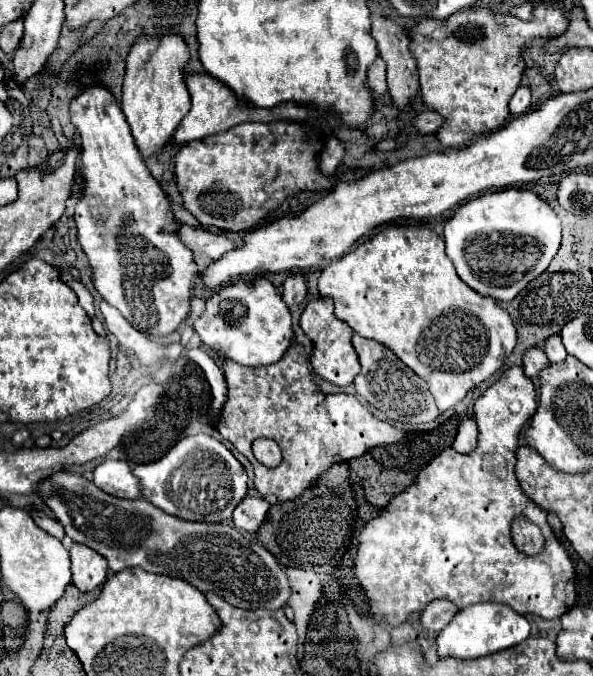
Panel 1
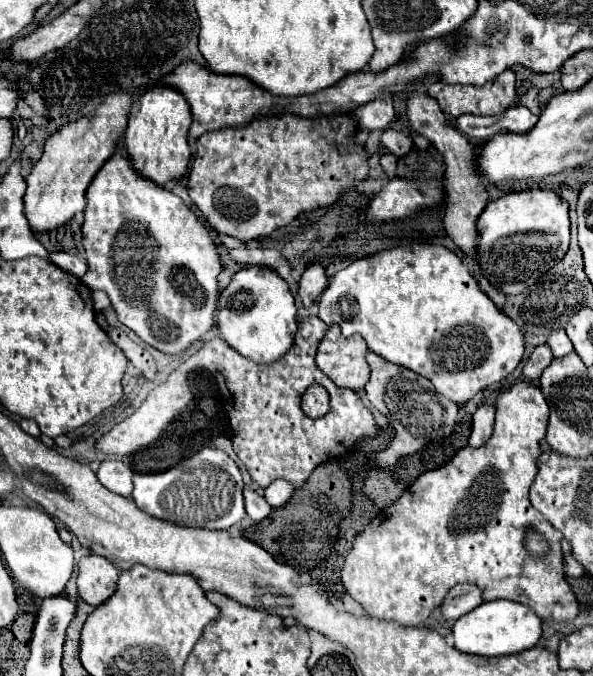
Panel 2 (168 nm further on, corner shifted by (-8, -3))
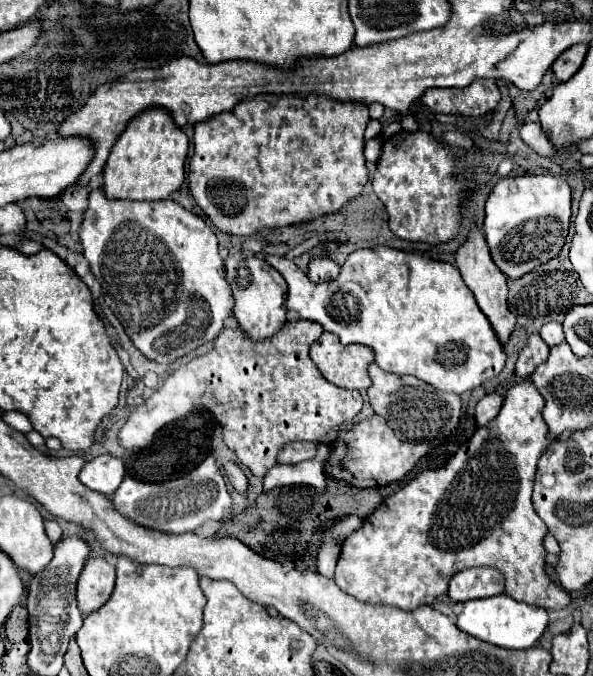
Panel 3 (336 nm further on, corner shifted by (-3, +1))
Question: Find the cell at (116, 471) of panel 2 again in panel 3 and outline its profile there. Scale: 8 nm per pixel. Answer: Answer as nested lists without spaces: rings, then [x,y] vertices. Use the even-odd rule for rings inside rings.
[[[99,455],[85,463],[79,479],[93,491],[113,495],[125,477],[125,465],[113,455]]]

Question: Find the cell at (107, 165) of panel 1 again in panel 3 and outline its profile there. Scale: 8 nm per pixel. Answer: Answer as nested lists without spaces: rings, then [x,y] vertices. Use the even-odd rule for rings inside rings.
[[[99,187],[99,189],[91,189],[89,193],[89,207],[83,215],[83,223],[81,223],[81,229],[79,229],[79,239],[81,239],[81,245],[83,245],[83,255],[85,259],[89,261],[89,267],[91,267],[91,273],[97,277],[97,281],[101,283],[103,287],[103,293],[105,293],[105,301],[109,305],[109,309],[115,313],[115,317],[119,319],[119,323],[125,327],[127,335],[131,337],[133,345],[145,353],[149,359],[157,361],[157,363],[171,363],[175,361],[177,357],[193,351],[195,347],[215,339],[215,335],[223,329],[223,321],[227,317],[231,317],[231,309],[233,309],[233,295],[229,291],[229,283],[225,281],[225,265],[219,257],[219,247],[217,247],[217,237],[215,233],[211,231],[211,227],[195,213],[183,209],[177,201],[171,201],[171,199],[165,199],[165,201],[153,201],[153,203],[141,203],[141,201],[125,201],[125,199],[109,199],[105,195],[105,191]]]

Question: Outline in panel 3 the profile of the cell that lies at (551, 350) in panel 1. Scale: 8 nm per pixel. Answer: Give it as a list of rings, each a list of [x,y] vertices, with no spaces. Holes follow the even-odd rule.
[[[555,321],[545,323],[545,325],[541,327],[539,335],[541,335],[541,339],[543,339],[549,347],[559,345],[559,343],[565,341],[565,335],[563,335],[563,329],[561,329],[561,323],[555,323]]]

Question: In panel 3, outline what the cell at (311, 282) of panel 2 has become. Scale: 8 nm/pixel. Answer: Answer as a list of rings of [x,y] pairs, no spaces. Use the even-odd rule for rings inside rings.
[[[313,259],[309,263],[309,271],[307,277],[311,283],[323,283],[323,281],[333,281],[339,275],[339,265],[331,259]]]

